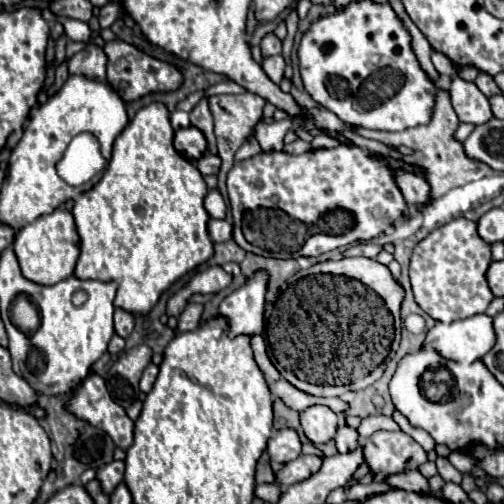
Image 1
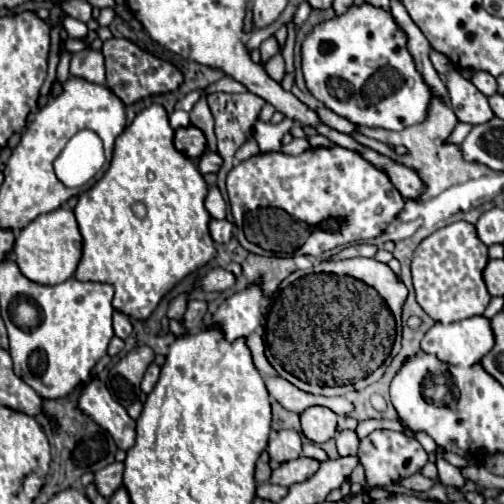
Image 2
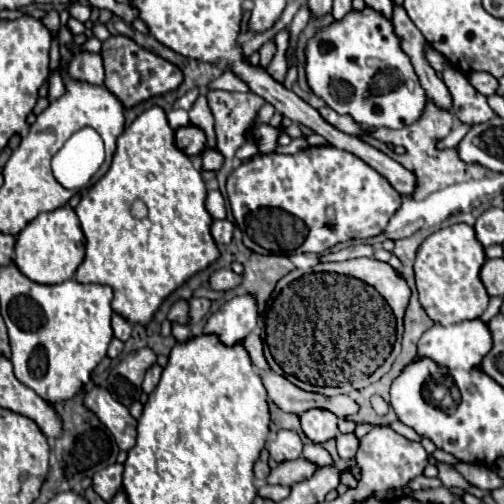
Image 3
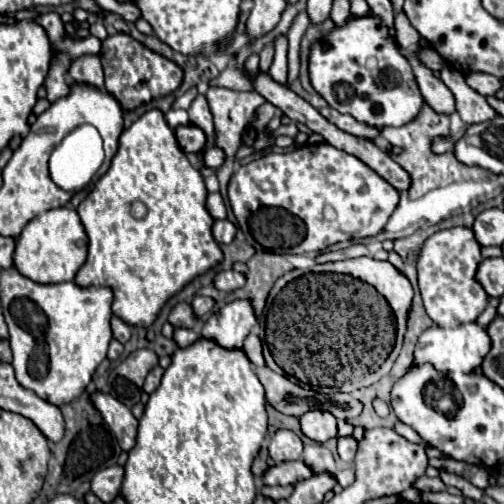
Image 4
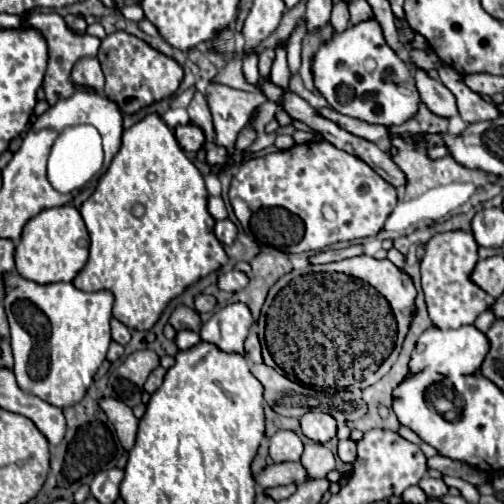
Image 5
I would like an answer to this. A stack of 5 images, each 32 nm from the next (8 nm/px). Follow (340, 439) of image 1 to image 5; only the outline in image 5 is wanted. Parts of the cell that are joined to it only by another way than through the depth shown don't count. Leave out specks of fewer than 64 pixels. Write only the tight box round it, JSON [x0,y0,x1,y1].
[338,440,356,462]

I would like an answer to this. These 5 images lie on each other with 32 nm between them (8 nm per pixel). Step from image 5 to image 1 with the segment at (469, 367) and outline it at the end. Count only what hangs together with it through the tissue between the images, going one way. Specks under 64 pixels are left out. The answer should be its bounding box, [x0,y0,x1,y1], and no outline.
[424,314,496,362]

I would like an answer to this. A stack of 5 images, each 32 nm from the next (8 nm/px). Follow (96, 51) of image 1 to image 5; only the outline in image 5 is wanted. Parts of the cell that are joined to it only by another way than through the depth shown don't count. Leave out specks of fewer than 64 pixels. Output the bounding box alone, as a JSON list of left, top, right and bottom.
[72,58,104,92]

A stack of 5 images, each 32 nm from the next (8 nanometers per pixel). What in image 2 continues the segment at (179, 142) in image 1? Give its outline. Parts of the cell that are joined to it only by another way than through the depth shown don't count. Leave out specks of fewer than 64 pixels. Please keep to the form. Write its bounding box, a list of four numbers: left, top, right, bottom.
[174,126,206,158]

